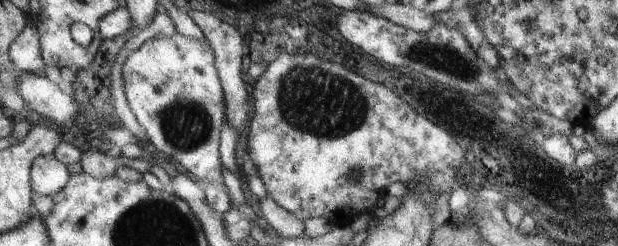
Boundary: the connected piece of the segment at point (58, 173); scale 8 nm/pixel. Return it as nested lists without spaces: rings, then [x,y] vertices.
[[[47,154],[34,161],[31,177],[32,188],[44,196],[60,192],[70,182],[71,174],[54,154]]]

